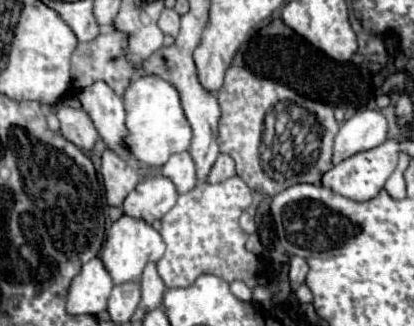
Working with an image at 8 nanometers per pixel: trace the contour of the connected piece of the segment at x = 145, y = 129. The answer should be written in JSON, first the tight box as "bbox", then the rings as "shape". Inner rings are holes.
{"bbox":[123,75,191,169],"shape":[[[143,75],[137,77],[129,83],[129,89],[125,91],[123,97],[125,111],[127,111],[127,135],[123,145],[129,149],[131,159],[141,161],[149,165],[151,169],[157,169],[165,165],[165,161],[173,153],[181,153],[189,149],[191,143],[191,127],[183,115],[181,103],[179,103],[179,93],[173,85],[167,81],[153,77],[153,75]]]}

